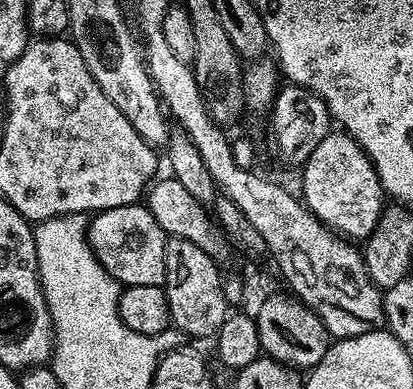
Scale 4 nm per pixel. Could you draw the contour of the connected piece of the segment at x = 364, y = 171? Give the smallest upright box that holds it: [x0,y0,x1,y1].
[299,128,387,240]

